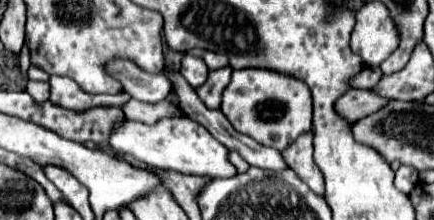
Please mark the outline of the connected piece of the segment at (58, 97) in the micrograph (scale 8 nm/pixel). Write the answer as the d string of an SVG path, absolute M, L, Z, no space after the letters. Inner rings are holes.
M51 75L51 101L55 105L73 109L73 111L85 111L97 105L115 105L121 107L125 101L129 101L127 93L119 95L89 95L79 85L75 85L69 77Z

